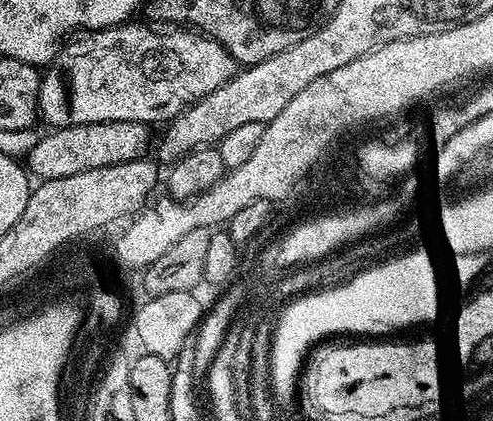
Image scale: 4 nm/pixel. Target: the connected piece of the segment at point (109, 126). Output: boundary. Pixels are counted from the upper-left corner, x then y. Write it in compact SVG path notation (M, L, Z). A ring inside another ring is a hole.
M115 120L114 122L89 122L85 126L62 126L54 129L53 134L38 137L35 148L27 155L27 170L34 179L50 182L59 180L63 176L76 176L79 172L91 172L91 168L107 168L120 162L134 162L142 157L149 146L150 127L144 122L128 122Z

